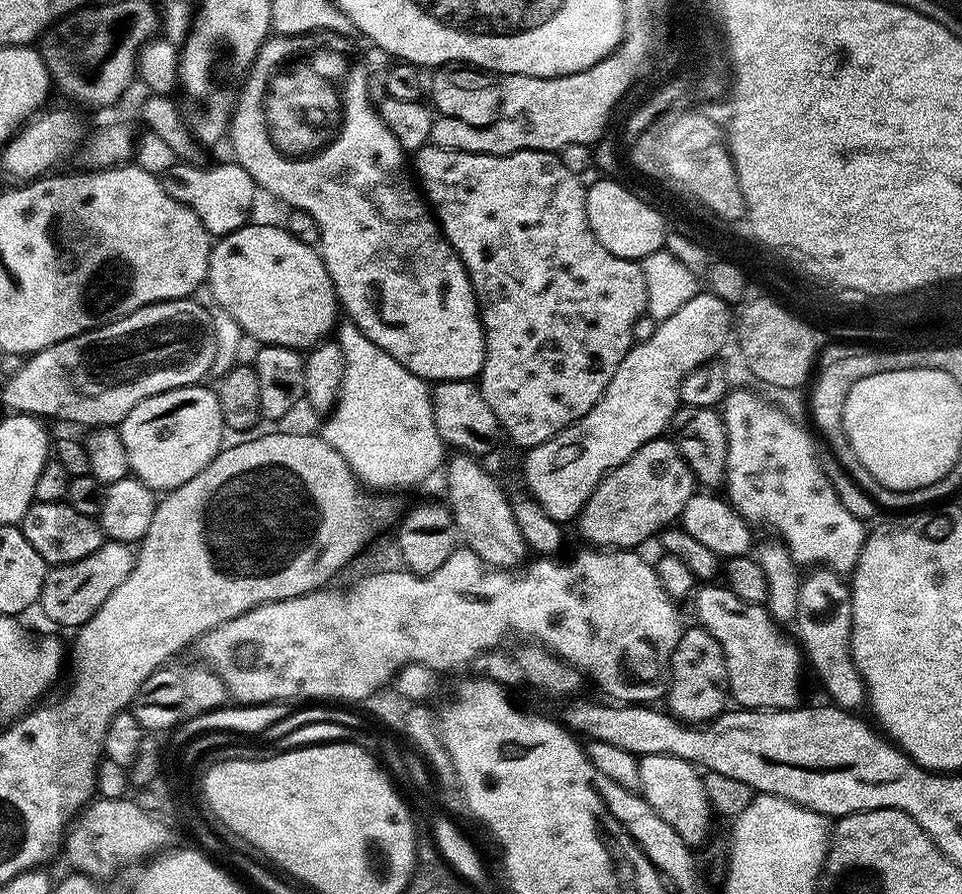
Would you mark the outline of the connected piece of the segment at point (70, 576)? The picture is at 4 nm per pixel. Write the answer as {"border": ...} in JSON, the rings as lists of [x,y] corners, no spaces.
{"border":[[[105,539],[94,554],[76,562],[49,567],[48,575],[44,577],[44,588],[40,591],[39,607],[44,607],[45,614],[54,623],[71,630],[79,629],[99,610],[102,602],[106,602],[106,598],[126,582],[133,563],[134,552],[129,545]]]}

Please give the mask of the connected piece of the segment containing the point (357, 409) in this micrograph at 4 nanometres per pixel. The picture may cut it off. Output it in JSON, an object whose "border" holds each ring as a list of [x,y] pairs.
{"border":[[[351,322],[337,327],[334,332],[335,343],[340,345],[344,355],[344,381],[340,387],[340,397],[332,409],[322,429],[326,443],[334,446],[350,466],[361,485],[368,490],[396,490],[392,488],[412,488],[420,484],[436,467],[439,469],[446,460],[446,445],[441,440],[434,414],[432,413],[432,393],[421,376],[410,374],[386,350],[374,346],[370,338],[358,330]]]}

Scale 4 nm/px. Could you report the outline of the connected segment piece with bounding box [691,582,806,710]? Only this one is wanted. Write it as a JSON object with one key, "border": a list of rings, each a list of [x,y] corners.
{"border":[[[704,582],[691,597],[699,627],[705,628],[722,646],[728,675],[727,691],[742,708],[775,710],[794,708],[801,703],[800,679],[806,672],[801,649],[791,635],[780,636],[778,627],[764,604],[748,604],[727,586]]]}

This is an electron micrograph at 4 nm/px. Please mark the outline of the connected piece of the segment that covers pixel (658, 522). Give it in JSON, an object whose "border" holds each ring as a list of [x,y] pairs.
{"border":[[[668,438],[646,442],[626,463],[603,477],[587,500],[576,526],[581,536],[596,548],[636,550],[661,530],[675,525],[684,513],[686,502],[698,485],[690,466]]]}

